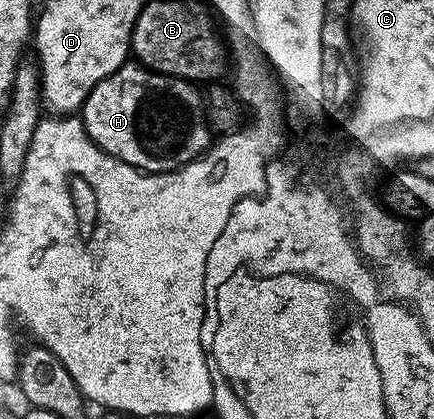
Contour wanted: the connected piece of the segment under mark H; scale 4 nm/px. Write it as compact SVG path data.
M126 62L121 68L114 70L114 74L102 78L102 82L98 82L98 86L94 86L94 90L90 90L90 94L84 100L82 119L84 128L88 131L89 141L91 141L95 147L97 144L97 146L104 151L101 153L103 153L105 157L126 162L132 168L140 169L141 172L149 174L167 174L183 169L185 166L191 165L193 162L201 159L201 157L209 151L210 147L208 147L208 143L214 140L214 135L208 126L208 120L205 116L205 97L202 95L201 89L198 90L196 88L199 87L191 80L183 80L177 76L163 76L161 72L152 72L139 62Z

